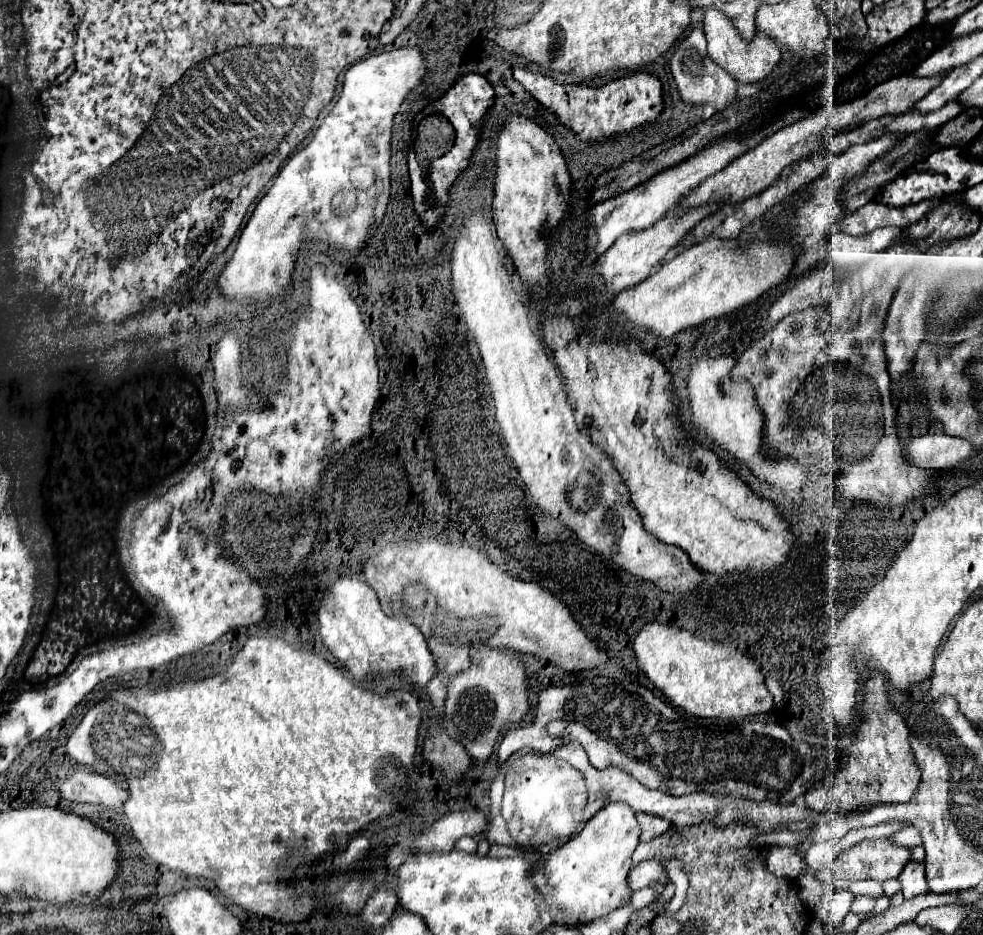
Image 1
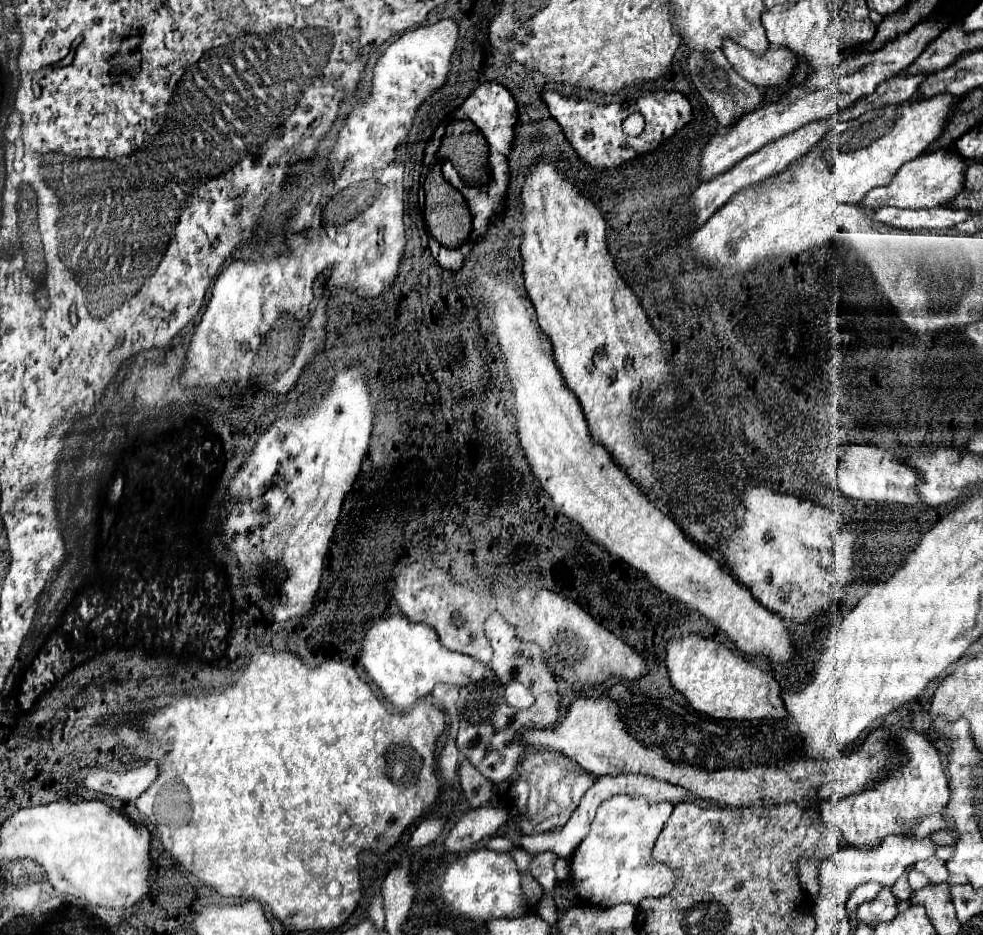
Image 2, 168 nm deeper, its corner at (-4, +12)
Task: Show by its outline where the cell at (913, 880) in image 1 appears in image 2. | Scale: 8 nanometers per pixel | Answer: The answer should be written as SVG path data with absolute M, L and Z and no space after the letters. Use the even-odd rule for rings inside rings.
M929 857L925 861L919 861L919 863L913 865L913 869L923 873L931 881L931 885L939 885L939 883L949 883L951 881L951 875L945 869L945 861L937 859L937 857Z

